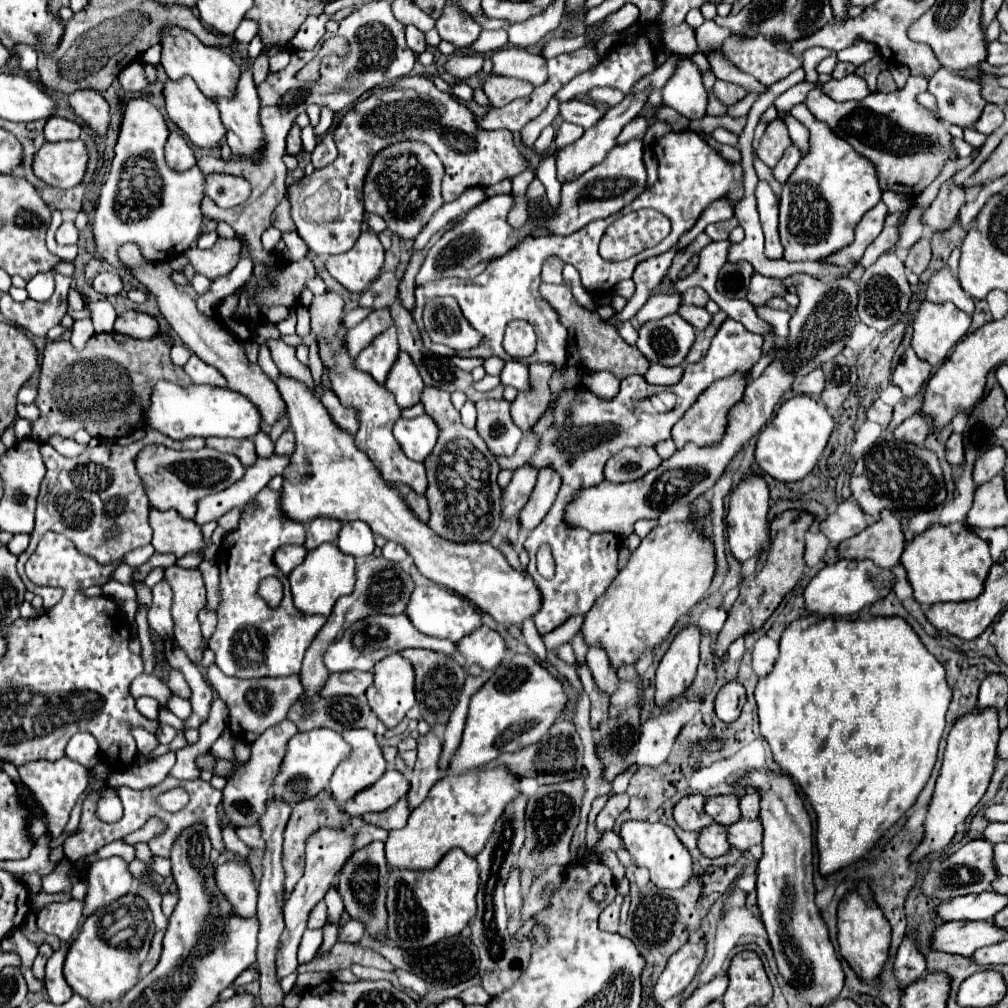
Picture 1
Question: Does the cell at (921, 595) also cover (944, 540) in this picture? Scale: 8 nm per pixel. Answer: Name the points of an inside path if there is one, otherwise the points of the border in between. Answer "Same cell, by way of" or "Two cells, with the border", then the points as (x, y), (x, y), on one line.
Same cell, by way of (929, 569)

